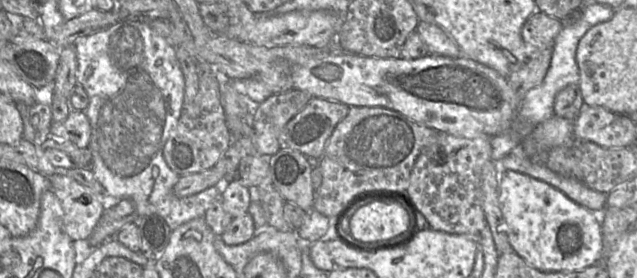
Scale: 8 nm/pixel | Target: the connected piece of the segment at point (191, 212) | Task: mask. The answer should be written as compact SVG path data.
M126 20L78 38L74 49L78 63L76 82L89 97L88 107L83 112L91 126L88 148L94 160L92 172L105 188L107 203L131 200L139 217L158 214L172 231L188 221L204 217L212 203L221 198L221 188L227 181L191 196L178 197L174 186L180 176L170 169L163 157L165 143L178 123L184 101L185 80L176 48L158 35L145 20Z

